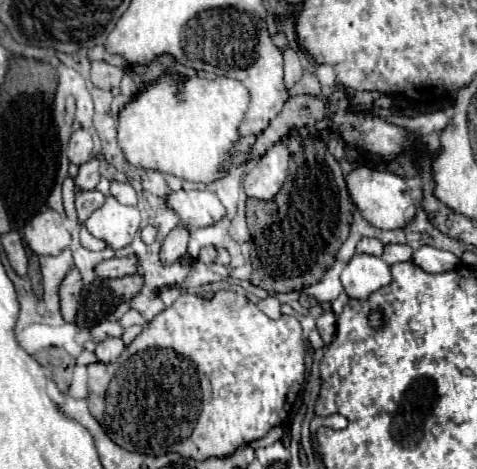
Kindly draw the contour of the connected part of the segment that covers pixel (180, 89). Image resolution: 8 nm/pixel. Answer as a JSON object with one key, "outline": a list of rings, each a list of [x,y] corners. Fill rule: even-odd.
{"outline":[[[165,71],[119,111],[117,141],[125,159],[135,167],[169,173],[193,183],[211,183],[225,175],[225,163],[241,137],[237,127],[247,105],[249,93],[241,81],[229,77],[175,79]]]}

